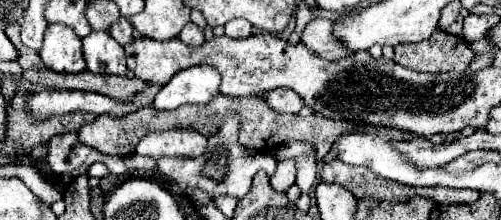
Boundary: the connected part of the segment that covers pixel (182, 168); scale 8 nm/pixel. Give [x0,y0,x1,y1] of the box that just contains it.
[158,116,276,200]

